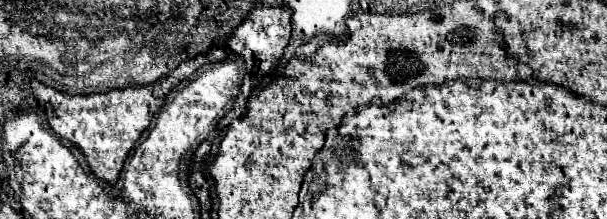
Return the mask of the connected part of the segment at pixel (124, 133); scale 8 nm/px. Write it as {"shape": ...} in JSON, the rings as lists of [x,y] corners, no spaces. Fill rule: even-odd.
{"shape":[[[197,58],[181,64],[169,76],[149,84],[149,86],[131,86],[125,90],[109,90],[107,94],[89,94],[89,96],[69,96],[55,88],[49,88],[37,80],[31,80],[31,90],[37,100],[41,100],[45,108],[47,122],[51,130],[81,148],[85,154],[91,172],[109,182],[117,184],[119,172],[129,150],[141,138],[141,134],[149,127],[154,116],[164,105],[165,98],[171,88],[175,88],[185,76],[189,76],[197,68]]]}

